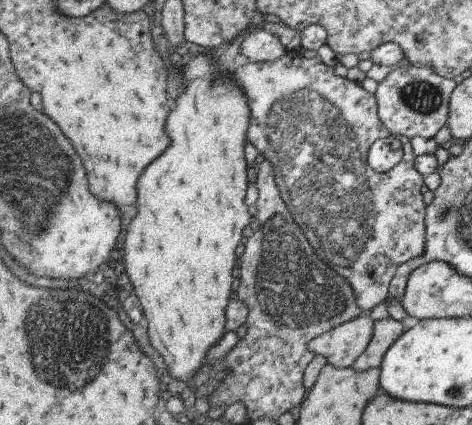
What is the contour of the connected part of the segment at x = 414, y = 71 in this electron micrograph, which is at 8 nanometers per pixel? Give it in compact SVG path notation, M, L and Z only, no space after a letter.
M429 65L392 68L388 77L378 83L375 94L379 120L394 136L433 139L447 124L449 101L456 86L456 82L439 76Z

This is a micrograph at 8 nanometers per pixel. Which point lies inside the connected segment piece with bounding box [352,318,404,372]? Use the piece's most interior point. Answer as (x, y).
(386, 332)

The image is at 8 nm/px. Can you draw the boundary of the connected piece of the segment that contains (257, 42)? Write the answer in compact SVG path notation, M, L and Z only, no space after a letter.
M259 25L244 41L241 52L252 62L278 61L287 52L282 40Z

